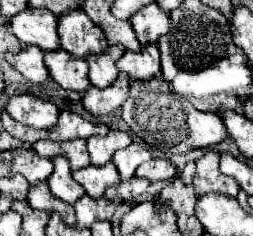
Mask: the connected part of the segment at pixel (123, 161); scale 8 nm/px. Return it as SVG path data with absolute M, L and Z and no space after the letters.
M133 141L133 143L131 143L129 147L125 147L125 149L115 151L115 155L113 155L113 163L115 163L115 167L117 167L119 175L121 175L121 181L129 181L129 179L133 177L135 169L137 169L141 163L149 161L149 159L151 159L151 151L145 149L145 147L143 147L141 143L137 143L137 141Z

